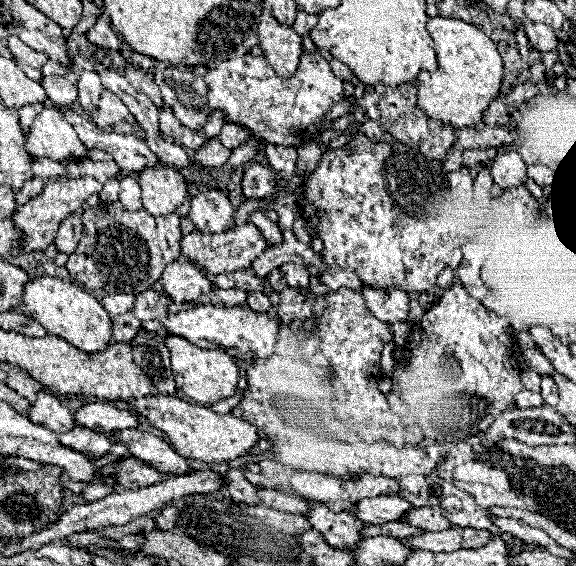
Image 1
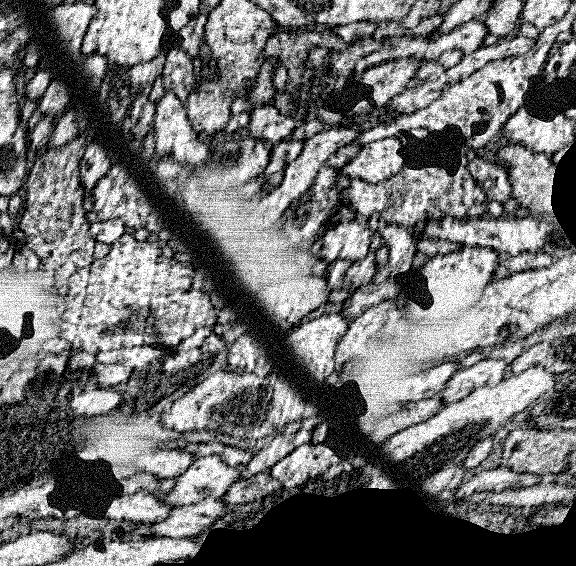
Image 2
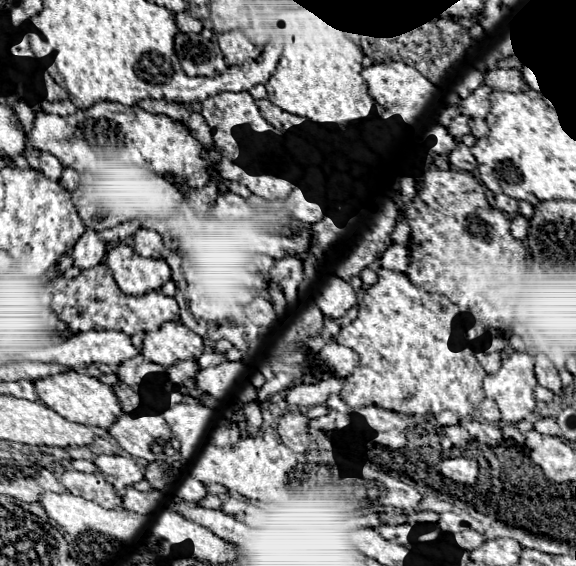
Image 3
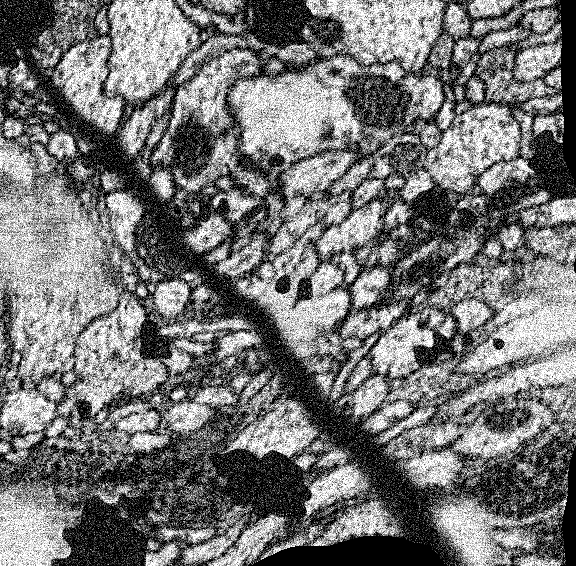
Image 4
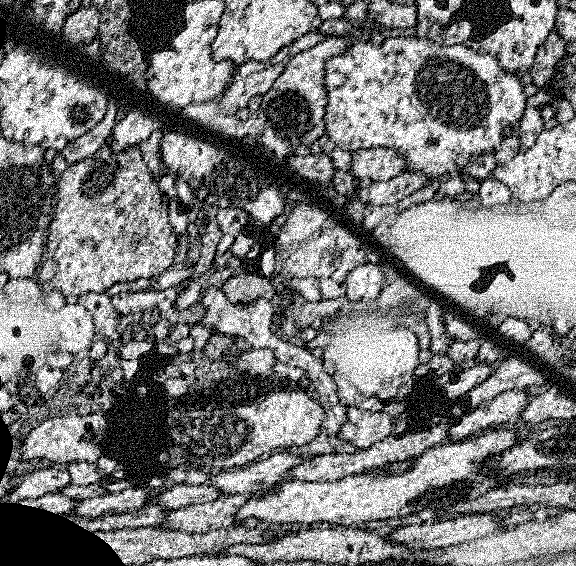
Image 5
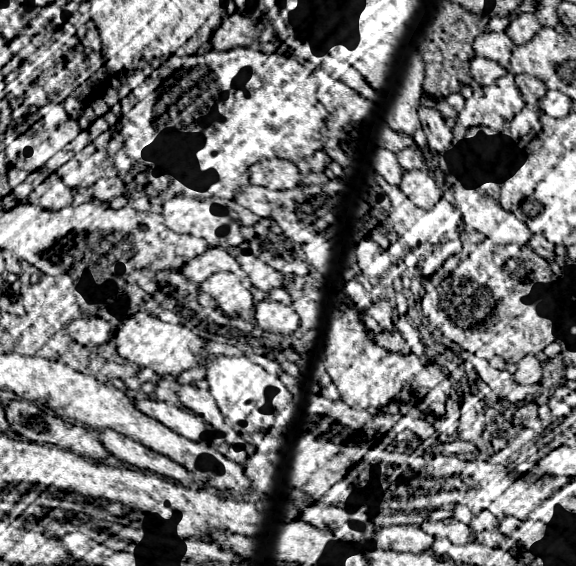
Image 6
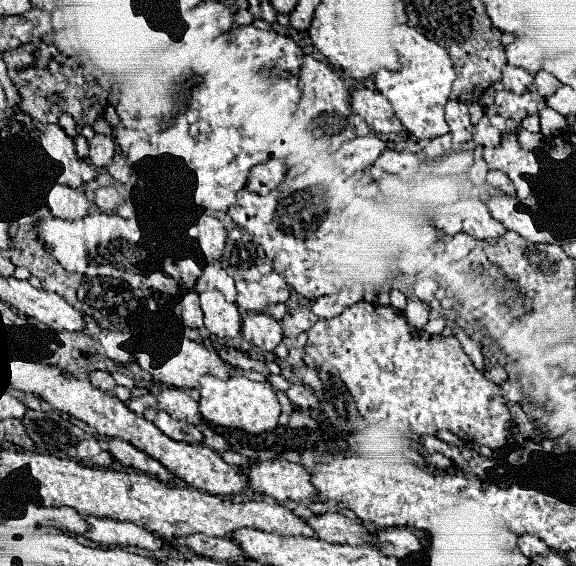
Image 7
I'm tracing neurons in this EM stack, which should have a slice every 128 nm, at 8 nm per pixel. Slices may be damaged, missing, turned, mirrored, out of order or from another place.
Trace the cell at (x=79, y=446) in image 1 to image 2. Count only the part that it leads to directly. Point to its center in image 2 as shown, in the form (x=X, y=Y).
(x=417, y=412)

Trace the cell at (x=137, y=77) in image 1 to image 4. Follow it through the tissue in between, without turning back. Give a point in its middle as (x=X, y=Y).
(x=439, y=56)

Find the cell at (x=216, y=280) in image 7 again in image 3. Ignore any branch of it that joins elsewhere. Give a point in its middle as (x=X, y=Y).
(x=87, y=348)

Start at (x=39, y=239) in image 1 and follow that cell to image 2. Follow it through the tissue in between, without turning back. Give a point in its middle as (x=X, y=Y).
(x=545, y=190)

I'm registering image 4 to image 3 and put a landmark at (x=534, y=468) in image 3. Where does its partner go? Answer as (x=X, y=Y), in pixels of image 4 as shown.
(x=10, y=472)

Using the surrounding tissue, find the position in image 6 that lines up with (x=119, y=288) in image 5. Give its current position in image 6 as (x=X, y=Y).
(x=469, y=350)

